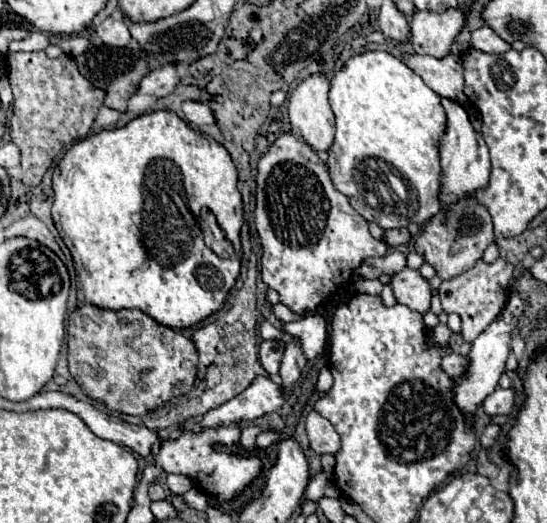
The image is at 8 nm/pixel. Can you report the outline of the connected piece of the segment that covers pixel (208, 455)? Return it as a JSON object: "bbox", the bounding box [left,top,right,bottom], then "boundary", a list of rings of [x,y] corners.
{"bbox":[155,423,261,501],"boundary":[[[231,423],[229,427],[219,427],[219,429],[205,429],[199,435],[185,433],[177,441],[163,441],[155,459],[165,469],[165,473],[191,475],[195,477],[199,491],[211,493],[219,501],[227,501],[239,491],[243,491],[261,473],[261,459],[239,457],[231,453],[231,447],[239,441],[239,435],[241,433],[237,423]]]}

